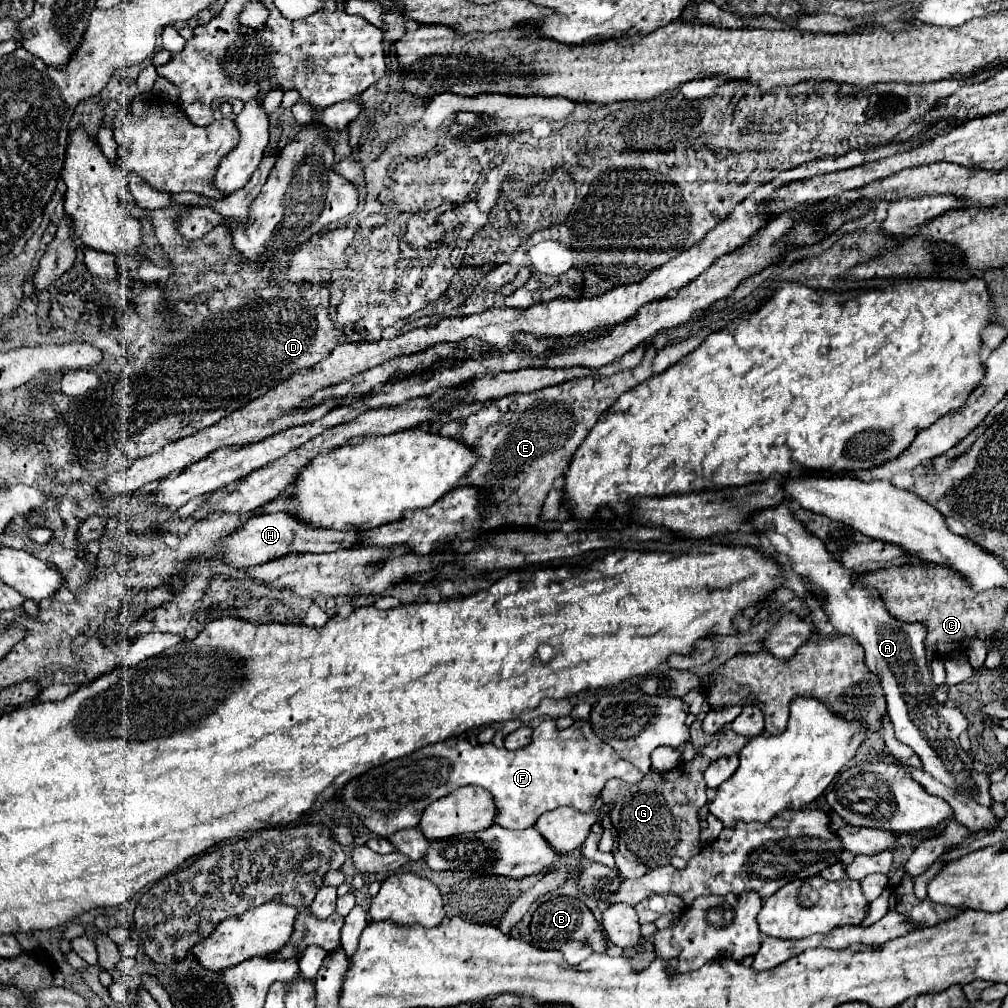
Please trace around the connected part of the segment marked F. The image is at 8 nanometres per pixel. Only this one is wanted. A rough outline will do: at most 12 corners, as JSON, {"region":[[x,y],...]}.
{"region":[[578,720],[510,752],[454,736],[360,774],[340,800],[386,838],[474,784],[496,824],[590,812],[636,766]]}

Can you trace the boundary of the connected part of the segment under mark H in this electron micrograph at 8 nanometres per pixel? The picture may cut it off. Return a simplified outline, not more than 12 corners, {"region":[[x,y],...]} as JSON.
{"region":[[286,512],[252,516],[218,552],[250,568],[290,552],[350,548],[356,532],[314,530]]}

